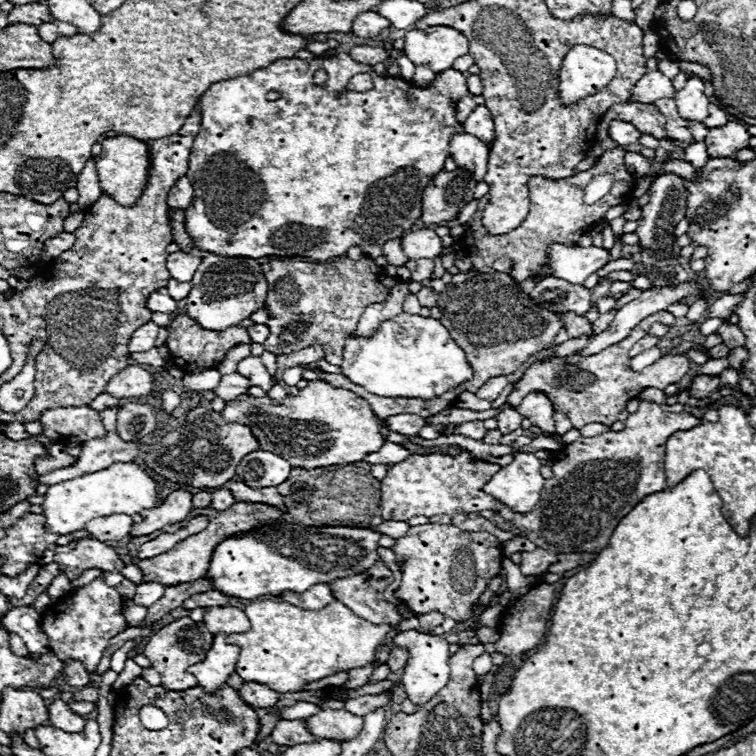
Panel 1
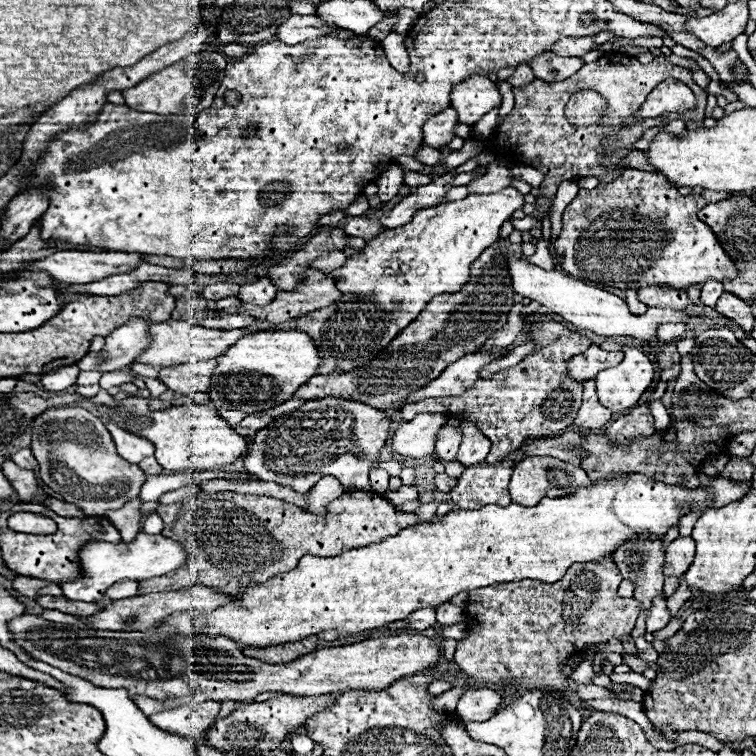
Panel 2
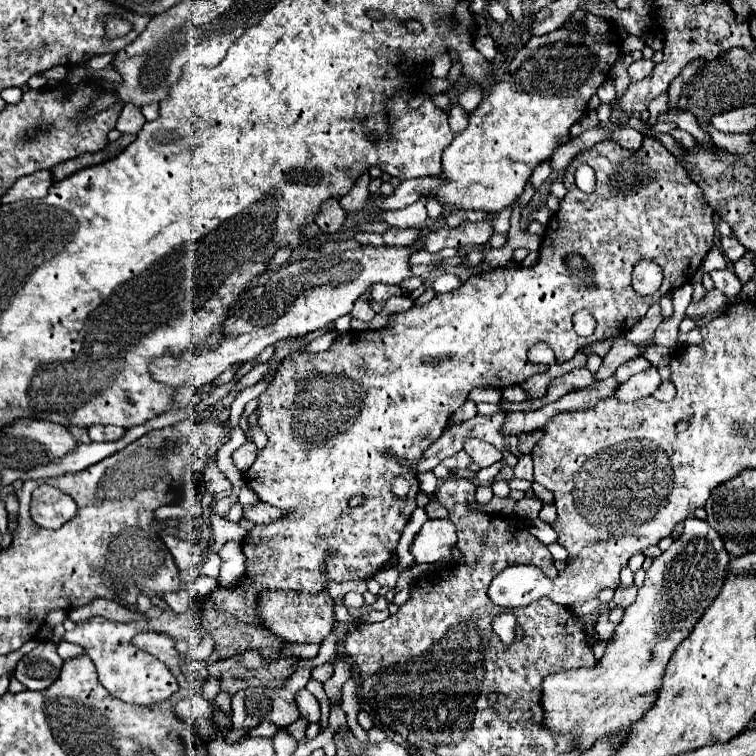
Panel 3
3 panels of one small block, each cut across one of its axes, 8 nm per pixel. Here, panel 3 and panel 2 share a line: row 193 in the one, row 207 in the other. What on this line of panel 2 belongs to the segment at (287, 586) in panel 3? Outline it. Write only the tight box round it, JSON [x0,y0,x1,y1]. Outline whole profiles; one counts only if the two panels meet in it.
[554,168,738,290]

